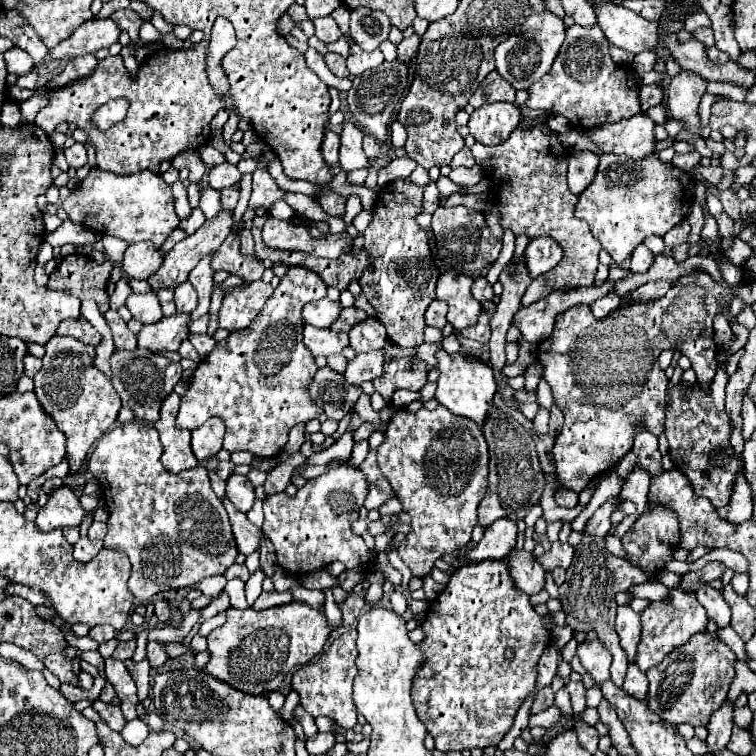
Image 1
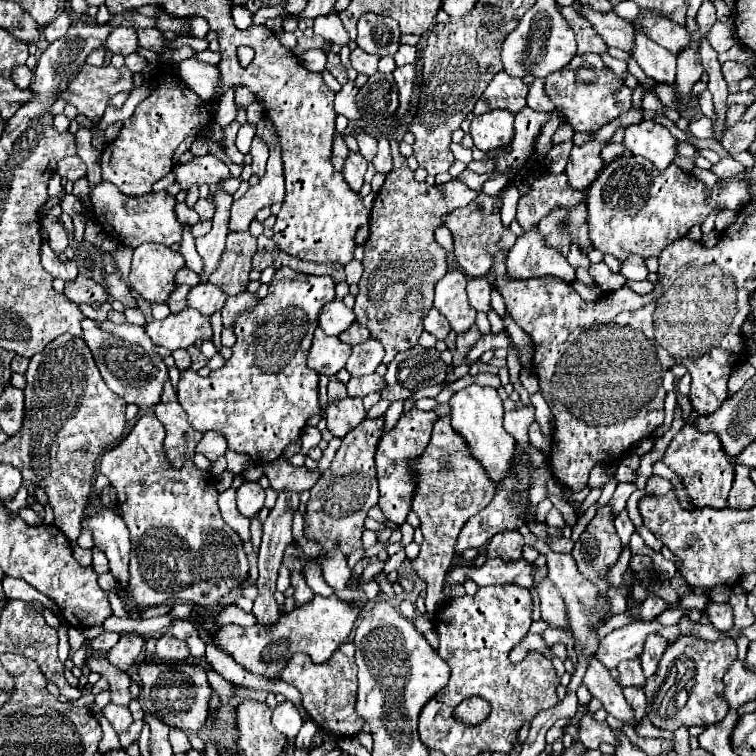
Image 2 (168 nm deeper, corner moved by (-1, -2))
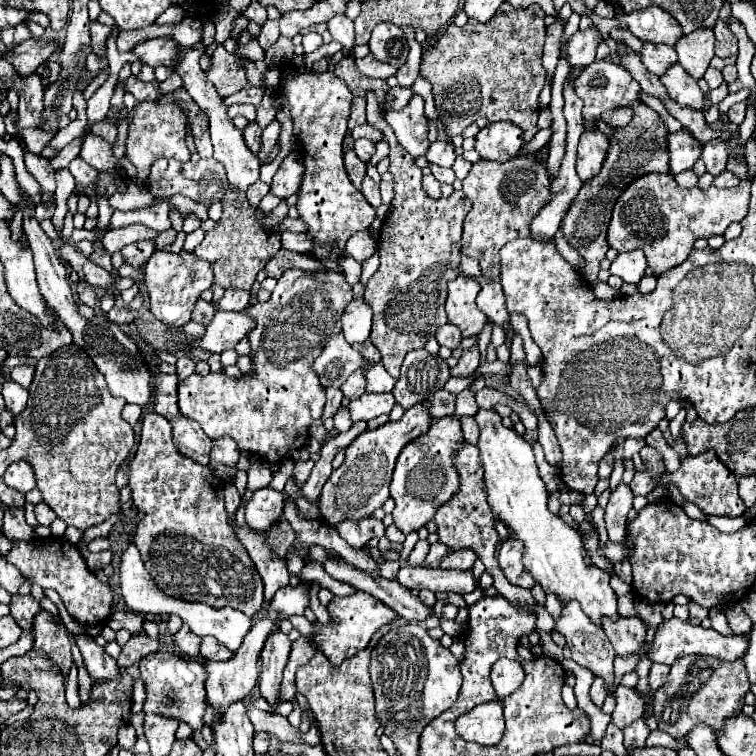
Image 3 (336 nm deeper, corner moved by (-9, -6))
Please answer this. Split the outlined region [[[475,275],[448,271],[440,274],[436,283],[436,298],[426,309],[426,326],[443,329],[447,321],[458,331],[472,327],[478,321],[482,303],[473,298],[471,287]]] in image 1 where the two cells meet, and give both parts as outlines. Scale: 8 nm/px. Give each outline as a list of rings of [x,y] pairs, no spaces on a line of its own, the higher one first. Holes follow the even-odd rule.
[[[448,271],[440,274],[436,283],[436,298],[445,301],[448,308],[446,319],[458,331],[472,327],[478,321],[482,311],[482,303],[473,298],[471,287],[474,283],[475,275],[463,274],[454,271]]]
[[[435,298],[429,308],[426,309],[424,318],[426,319],[426,326],[435,327],[437,330],[443,329],[447,323],[448,308],[445,301]]]

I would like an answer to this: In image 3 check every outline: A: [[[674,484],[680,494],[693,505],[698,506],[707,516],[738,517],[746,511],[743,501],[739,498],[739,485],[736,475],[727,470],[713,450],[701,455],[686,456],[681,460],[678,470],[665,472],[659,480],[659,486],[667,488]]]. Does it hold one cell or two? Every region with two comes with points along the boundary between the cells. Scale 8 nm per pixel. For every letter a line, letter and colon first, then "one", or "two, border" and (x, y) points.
A: one

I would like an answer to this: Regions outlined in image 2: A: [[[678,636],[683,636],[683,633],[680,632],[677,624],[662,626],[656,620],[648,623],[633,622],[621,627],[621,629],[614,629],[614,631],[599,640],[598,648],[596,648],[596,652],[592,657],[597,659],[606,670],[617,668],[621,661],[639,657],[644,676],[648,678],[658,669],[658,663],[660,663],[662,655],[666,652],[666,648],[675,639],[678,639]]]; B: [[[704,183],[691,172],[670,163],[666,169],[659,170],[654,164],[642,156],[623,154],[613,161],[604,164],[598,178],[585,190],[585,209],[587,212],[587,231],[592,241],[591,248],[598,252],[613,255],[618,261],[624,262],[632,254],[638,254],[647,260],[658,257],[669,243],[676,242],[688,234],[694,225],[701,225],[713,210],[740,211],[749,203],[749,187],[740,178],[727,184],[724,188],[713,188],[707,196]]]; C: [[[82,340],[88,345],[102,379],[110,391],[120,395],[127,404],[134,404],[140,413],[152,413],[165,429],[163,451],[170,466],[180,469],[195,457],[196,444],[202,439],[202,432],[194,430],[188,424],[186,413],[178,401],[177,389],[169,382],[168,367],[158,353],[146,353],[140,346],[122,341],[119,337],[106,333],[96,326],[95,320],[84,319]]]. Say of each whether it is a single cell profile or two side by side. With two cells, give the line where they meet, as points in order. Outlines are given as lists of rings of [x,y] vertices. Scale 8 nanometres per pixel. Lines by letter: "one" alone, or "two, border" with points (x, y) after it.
A: two, border (670, 642), (657, 632), (651, 633), (645, 638), (639, 656)
B: one
C: two, border (168, 382), (163, 386), (160, 401), (152, 413)

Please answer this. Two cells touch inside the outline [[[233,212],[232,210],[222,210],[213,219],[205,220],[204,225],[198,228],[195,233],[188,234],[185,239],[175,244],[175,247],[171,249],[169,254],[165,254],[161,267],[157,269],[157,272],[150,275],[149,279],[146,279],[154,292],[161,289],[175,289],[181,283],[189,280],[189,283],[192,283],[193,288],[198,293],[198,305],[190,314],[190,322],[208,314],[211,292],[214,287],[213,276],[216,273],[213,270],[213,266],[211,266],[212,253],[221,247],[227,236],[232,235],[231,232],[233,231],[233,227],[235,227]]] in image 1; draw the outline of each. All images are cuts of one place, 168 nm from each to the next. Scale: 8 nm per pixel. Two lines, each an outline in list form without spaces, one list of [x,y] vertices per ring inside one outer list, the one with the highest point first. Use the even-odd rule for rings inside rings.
[[[222,210],[219,211],[219,215],[213,217],[213,219],[205,220],[204,225],[193,234],[188,234],[185,239],[175,244],[175,247],[171,249],[169,254],[165,254],[161,267],[157,269],[157,272],[150,275],[149,279],[146,279],[149,285],[152,287],[152,291],[160,291],[161,289],[175,289],[181,283],[188,281],[189,273],[193,268],[205,257],[212,254],[216,249],[221,247],[225,238],[232,235],[233,227],[235,227],[235,219],[233,219],[234,211]]]
[[[212,254],[206,255],[197,263],[191,273],[189,273],[189,283],[192,283],[193,288],[198,293],[197,308],[190,314],[190,322],[208,314],[209,303],[213,291],[213,276],[216,273],[211,266]]]

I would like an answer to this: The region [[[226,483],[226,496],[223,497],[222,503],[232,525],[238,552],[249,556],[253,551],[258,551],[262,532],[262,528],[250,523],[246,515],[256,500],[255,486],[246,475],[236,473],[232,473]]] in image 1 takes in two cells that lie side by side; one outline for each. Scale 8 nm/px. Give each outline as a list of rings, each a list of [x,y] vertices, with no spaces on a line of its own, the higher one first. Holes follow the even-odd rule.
[[[232,473],[226,481],[226,496],[233,506],[242,513],[247,513],[253,507],[255,498],[255,486],[246,475]]]
[[[227,496],[223,497],[223,506],[228,513],[234,540],[236,540],[238,552],[249,556],[253,551],[258,551],[262,528],[250,523],[245,513],[238,511]]]

